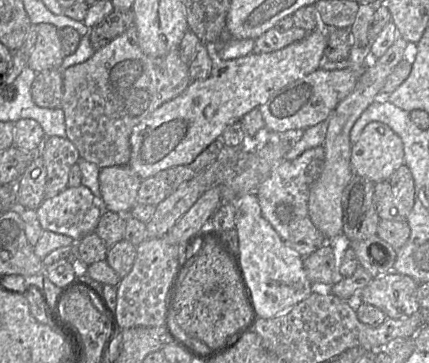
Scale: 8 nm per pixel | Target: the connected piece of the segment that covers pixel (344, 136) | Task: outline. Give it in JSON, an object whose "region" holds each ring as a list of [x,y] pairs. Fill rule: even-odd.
{"region":[[[398,37],[393,45],[379,58],[373,61],[371,66],[364,69],[352,92],[346,96],[335,108],[330,116],[330,122],[326,131],[323,147],[325,161],[322,171],[312,184],[308,200],[308,212],[311,221],[324,235],[327,242],[331,242],[342,233],[342,193],[352,179],[354,172],[351,165],[350,131],[361,113],[380,94],[387,76],[394,67],[404,58],[404,51],[408,42]]]}

